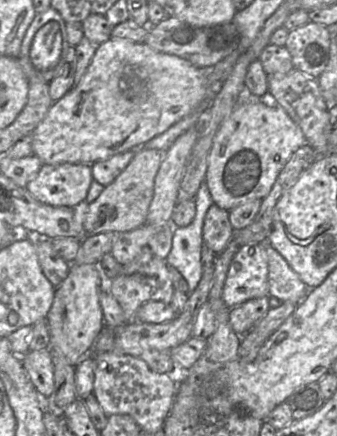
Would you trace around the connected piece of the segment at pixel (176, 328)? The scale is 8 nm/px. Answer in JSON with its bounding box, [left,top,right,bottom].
[91,267,214,374]

